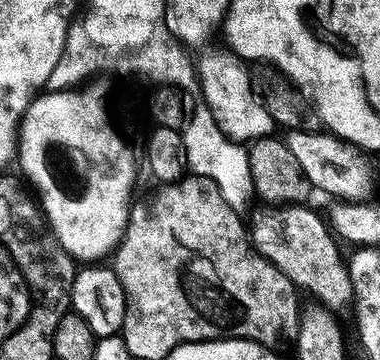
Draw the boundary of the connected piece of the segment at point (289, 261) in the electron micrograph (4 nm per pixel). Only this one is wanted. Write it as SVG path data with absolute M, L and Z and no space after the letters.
M304 204L266 208L262 217L251 221L251 240L256 249L291 279L298 290L309 289L318 302L329 307L348 306L353 300L353 284L346 258L341 258L338 238L313 209Z

